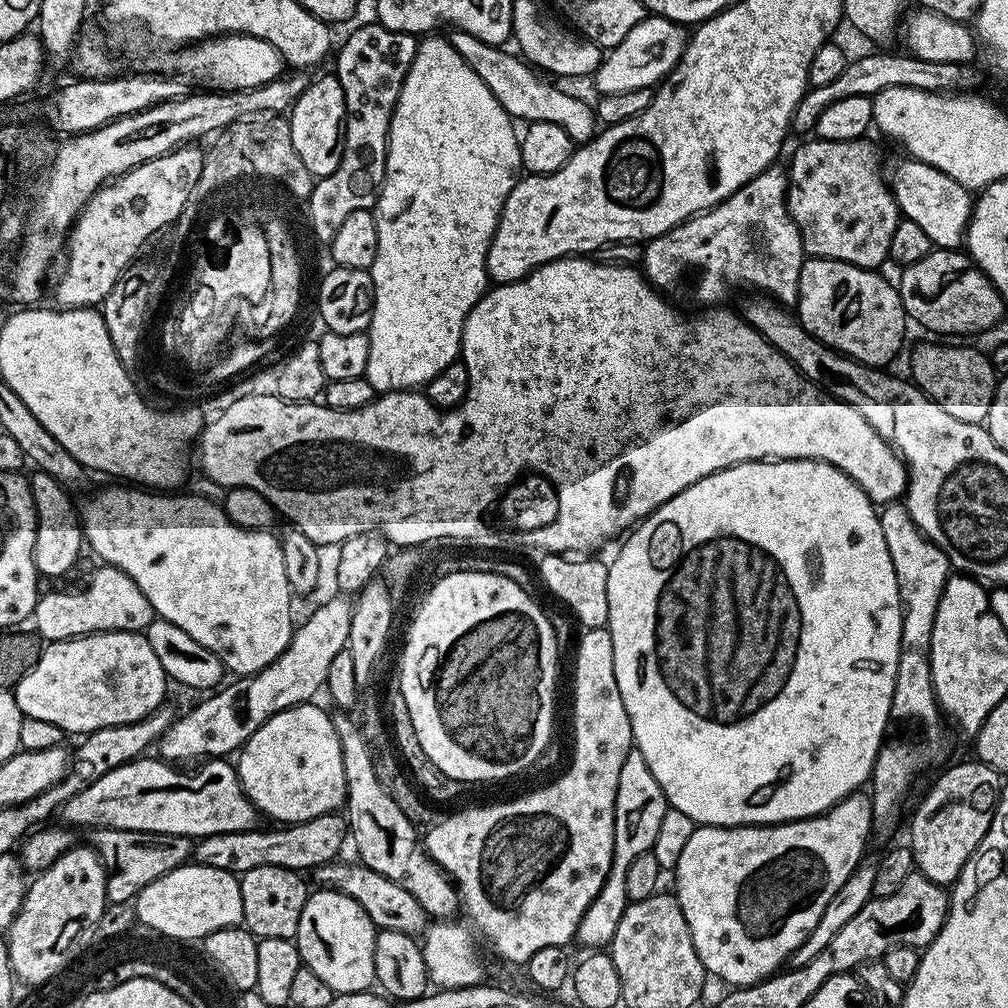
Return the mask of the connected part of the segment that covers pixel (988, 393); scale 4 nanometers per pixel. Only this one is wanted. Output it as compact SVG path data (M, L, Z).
M944 342L948 344L920 344L912 352L912 376L917 388L921 388L926 395L946 414L958 418L958 422L967 424L984 424L988 419L988 411L992 405L992 393L995 392L998 383L998 377L992 370L992 361L987 355L984 356L976 348L955 348L955 343Z

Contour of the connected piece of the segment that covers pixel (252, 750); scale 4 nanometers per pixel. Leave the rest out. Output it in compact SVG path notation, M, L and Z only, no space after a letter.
M316 702L299 704L274 714L245 742L234 760L237 776L244 792L252 799L257 813L269 816L269 821L284 826L302 824L327 812L335 812L345 803L344 759L342 746L332 724L332 716L324 713Z

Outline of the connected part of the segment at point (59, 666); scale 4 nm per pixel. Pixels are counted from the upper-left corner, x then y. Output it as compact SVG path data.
M91 632L89 636L76 636L73 640L53 640L45 643L40 649L38 662L14 685L14 691L18 706L25 716L42 718L42 722L54 722L54 726L58 726L65 734L72 734L72 732L87 734L94 730L102 730L106 726L133 724L146 718L151 712L157 712L165 703L164 695L167 694L168 687L170 687L168 675L162 670L162 662L158 662L158 657L150 647L144 632Z

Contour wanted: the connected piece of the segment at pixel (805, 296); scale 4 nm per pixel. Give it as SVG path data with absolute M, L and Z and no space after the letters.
M805 259L800 275L800 294L796 297L794 305L800 325L826 346L843 352L862 364L887 365L884 363L900 348L900 335L904 332L906 317L897 285L887 284L880 274L871 268L859 268L841 260Z

